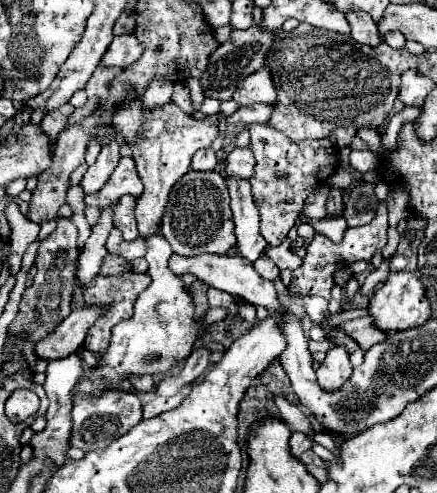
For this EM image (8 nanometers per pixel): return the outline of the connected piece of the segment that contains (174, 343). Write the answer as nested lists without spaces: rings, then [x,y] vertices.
[[[161,234],[147,238],[145,260],[149,262],[147,274],[151,276],[153,282],[145,292],[139,294],[135,302],[133,318],[113,328],[109,348],[97,358],[99,366],[77,384],[75,392],[99,392],[101,388],[109,388],[111,384],[127,380],[131,376],[163,378],[165,374],[169,374],[169,370],[177,362],[185,360],[191,354],[193,342],[197,340],[197,334],[201,332],[201,328],[221,324],[227,318],[225,308],[209,308],[209,312],[205,314],[205,320],[201,324],[195,324],[193,300],[187,294],[181,278],[177,278],[167,266],[167,260],[171,258],[171,254],[173,250],[169,248],[169,244],[165,244],[165,238]]]

